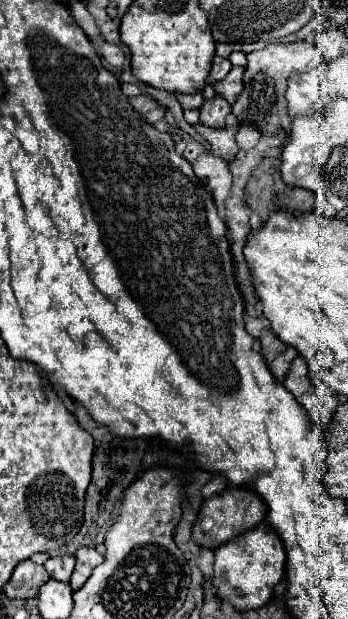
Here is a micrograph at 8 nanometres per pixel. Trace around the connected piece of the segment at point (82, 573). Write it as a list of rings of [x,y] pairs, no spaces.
[[[80,547],[78,551],[76,551],[76,567],[74,567],[74,573],[72,573],[72,579],[70,579],[70,587],[76,591],[76,589],[80,589],[84,583],[86,583],[86,579],[90,577],[90,573],[92,573],[92,569],[96,567],[96,565],[100,565],[102,563],[102,555],[96,551],[96,549],[92,549],[92,547]]]

